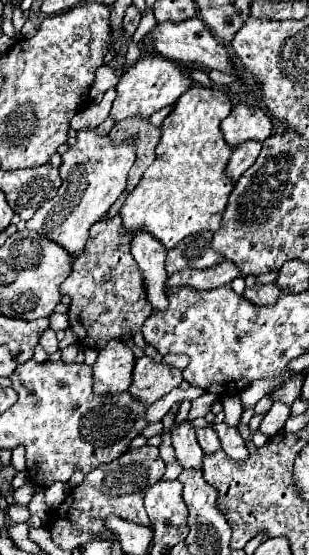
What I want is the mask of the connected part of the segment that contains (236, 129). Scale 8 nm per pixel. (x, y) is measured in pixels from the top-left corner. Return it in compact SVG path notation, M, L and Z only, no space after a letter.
M235 105L231 115L221 121L221 131L229 147L235 149L235 145L243 145L245 141L263 143L273 133L273 123L259 107Z

